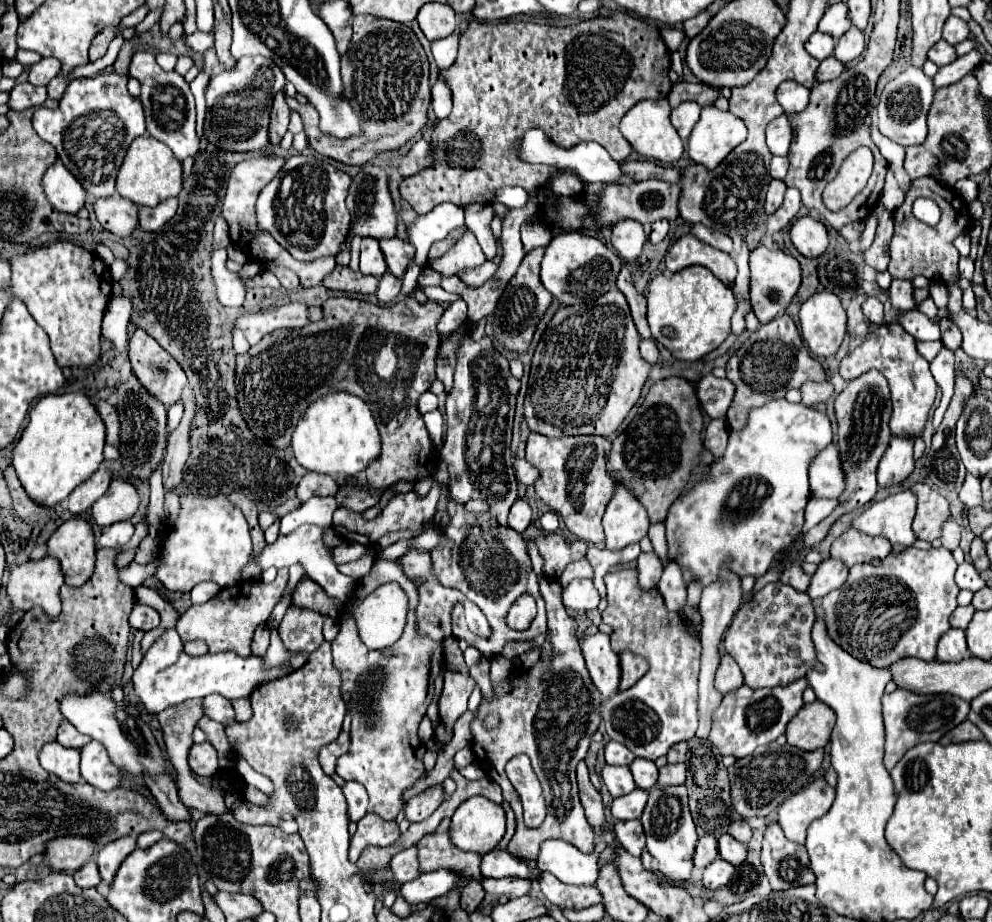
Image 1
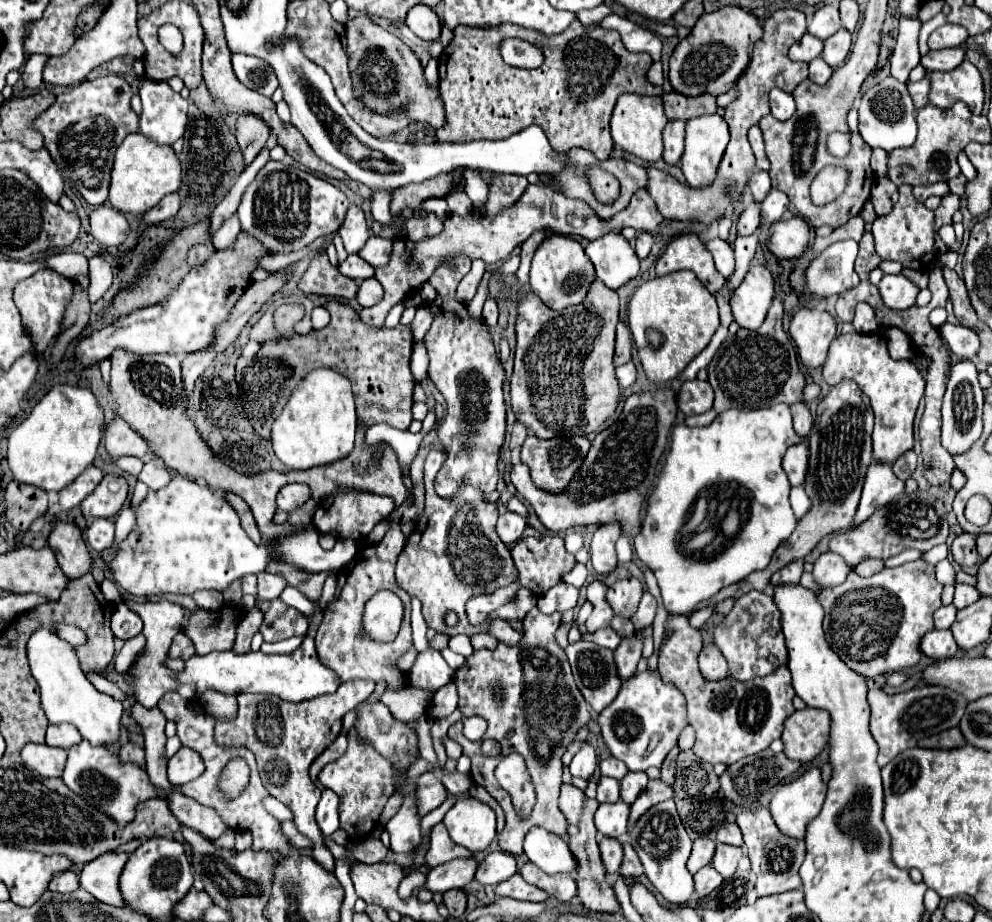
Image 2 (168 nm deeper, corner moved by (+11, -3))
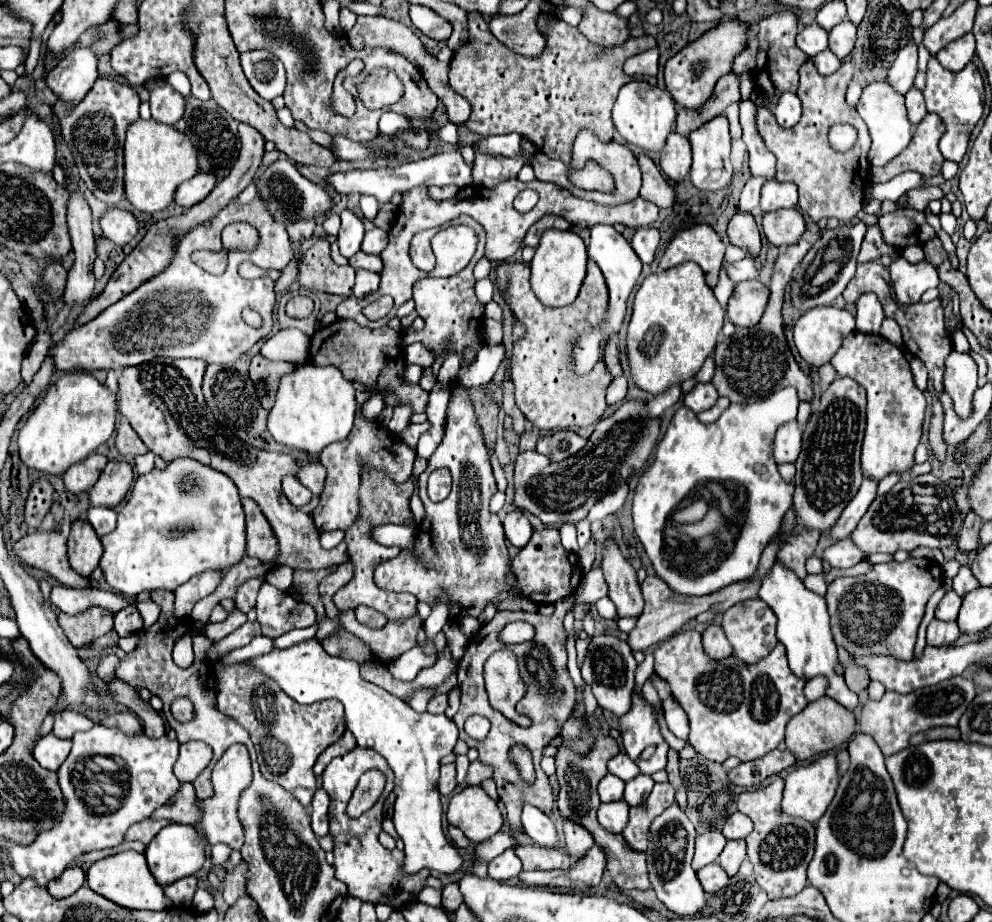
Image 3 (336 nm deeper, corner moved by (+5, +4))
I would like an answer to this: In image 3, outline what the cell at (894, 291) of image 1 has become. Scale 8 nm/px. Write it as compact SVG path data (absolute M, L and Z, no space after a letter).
M898 256L890 264L890 276L900 304L918 302L926 290L938 288L940 284L938 272L930 262L922 260L918 264L910 264L910 262L902 262L902 256Z

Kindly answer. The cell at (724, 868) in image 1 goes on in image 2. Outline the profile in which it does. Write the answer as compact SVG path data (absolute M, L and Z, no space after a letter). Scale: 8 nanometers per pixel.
M706 865L702 867L696 875L694 875L694 885L696 885L696 895L702 899L706 895L710 895L716 887L720 887L722 883L722 875L712 867L712 865Z

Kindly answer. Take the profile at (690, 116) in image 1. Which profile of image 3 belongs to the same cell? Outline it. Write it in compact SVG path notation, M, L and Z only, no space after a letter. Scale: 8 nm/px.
M672 132L666 140L666 146L660 152L660 168L668 180L680 184L686 180L692 166L690 142L688 138Z

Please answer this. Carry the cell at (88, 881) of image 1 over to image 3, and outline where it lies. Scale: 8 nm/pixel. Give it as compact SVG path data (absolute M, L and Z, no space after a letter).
M70 866L62 872L62 876L58 876L56 880L52 880L46 888L54 898L64 898L74 894L82 884L86 882L86 874L80 866Z

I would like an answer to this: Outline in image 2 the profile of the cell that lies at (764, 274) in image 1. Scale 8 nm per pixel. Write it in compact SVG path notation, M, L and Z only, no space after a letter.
M754 265L736 295L730 299L734 321L744 329L756 329L766 319L768 307L774 299L774 275L766 265Z

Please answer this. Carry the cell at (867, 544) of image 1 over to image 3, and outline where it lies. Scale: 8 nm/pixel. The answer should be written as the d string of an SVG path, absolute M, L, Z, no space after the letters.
M902 476L898 480L898 484L884 496L878 496L868 512L862 516L860 524L856 526L856 530L852 532L852 540L854 544L868 556L874 552L884 552L884 554L894 554L896 550L914 550L918 546L928 546L928 548L946 548L952 544L952 534L946 536L934 536L928 532L928 522L926 516L920 514L918 504L914 502L914 494L912 494L912 486L914 484L922 484L922 476L918 478L910 478L910 476Z

